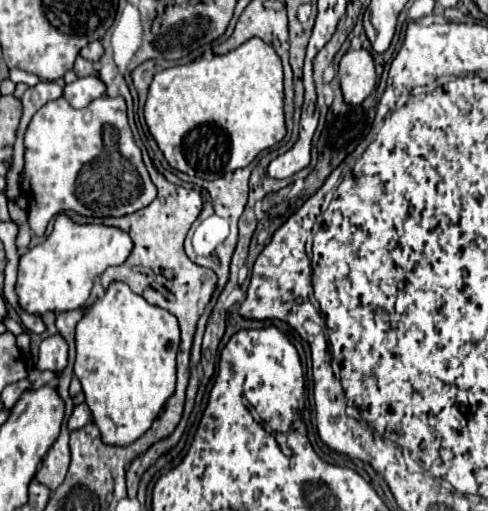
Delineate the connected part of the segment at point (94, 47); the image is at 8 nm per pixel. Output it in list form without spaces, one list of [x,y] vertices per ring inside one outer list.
[[[90,42],[88,46],[84,46],[80,50],[80,56],[86,58],[86,60],[90,60],[90,62],[98,62],[102,58],[102,54],[104,54],[104,48],[102,48],[100,42]]]

